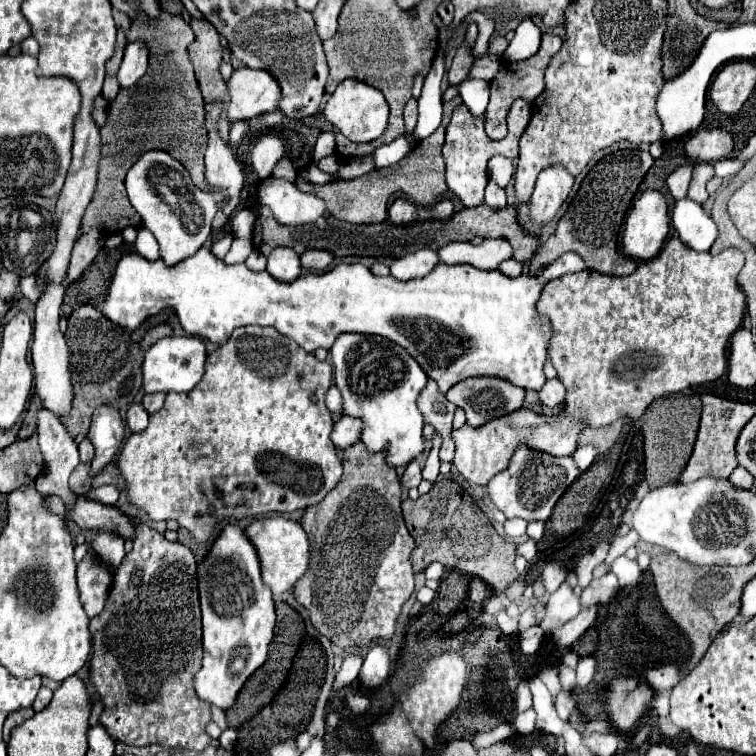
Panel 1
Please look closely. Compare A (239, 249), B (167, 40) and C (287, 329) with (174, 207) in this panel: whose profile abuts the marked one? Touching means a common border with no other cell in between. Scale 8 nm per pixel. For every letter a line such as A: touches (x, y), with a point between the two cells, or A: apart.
A: apart
B: touches (137, 160)
C: touches (182, 259)

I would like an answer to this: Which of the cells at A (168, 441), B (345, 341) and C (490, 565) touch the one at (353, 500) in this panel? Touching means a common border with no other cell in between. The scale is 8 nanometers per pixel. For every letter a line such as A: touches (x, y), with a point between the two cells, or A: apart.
A: touches (332, 489)
B: touches (377, 452)
C: touches (410, 534)

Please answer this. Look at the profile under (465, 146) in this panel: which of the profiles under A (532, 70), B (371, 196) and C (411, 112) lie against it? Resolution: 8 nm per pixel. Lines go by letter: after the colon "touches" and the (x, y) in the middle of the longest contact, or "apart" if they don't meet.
A: touches (506, 121)
B: touches (443, 146)
C: apart

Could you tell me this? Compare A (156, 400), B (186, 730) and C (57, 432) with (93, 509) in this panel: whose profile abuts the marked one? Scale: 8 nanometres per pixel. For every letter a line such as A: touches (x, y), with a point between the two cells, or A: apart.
A: apart
B: touches (134, 527)
C: touches (72, 502)

